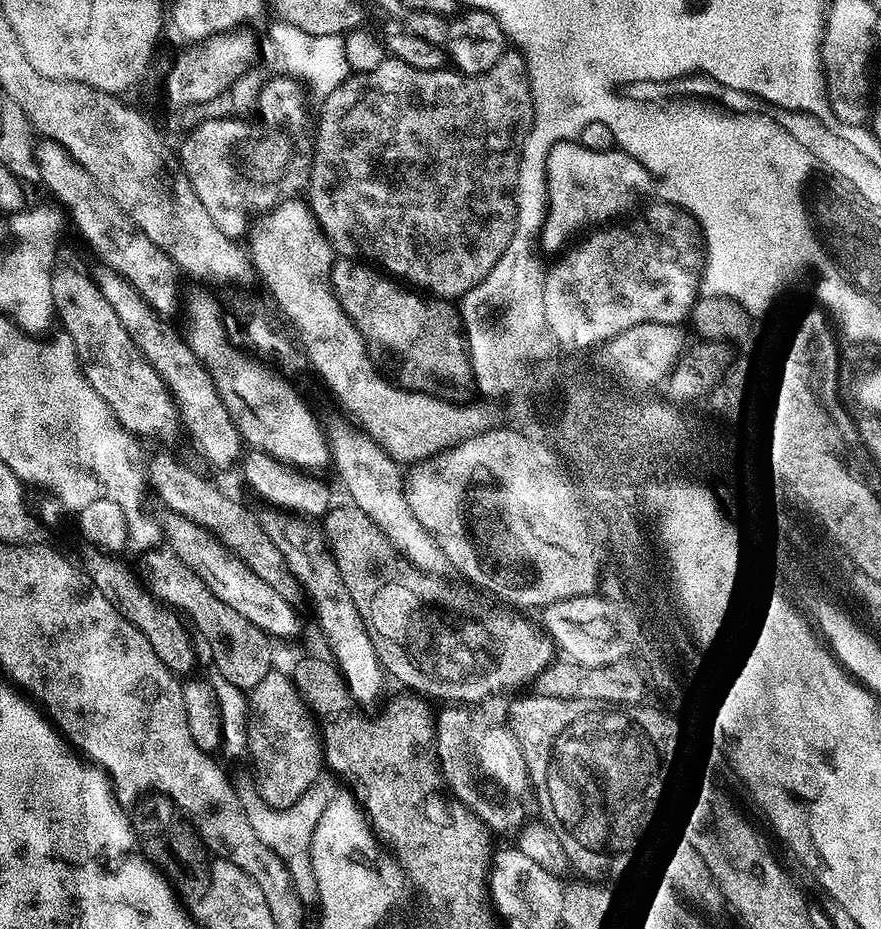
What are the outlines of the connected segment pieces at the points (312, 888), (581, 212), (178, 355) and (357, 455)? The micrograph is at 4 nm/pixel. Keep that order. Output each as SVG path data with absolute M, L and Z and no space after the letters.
M237 783L236 786L239 801L242 802L242 810L250 821L250 826L258 834L258 838L270 846L280 858L284 865L290 870L292 882L295 886L299 900L306 906L317 903L317 883L314 882L312 874L312 863L309 860L309 846L313 838L314 826L321 817L322 810L328 805L329 791L322 787L322 784L315 784L306 790L302 797L294 802L293 806L284 808L270 807L261 798L251 783Z
M563 140L548 151L545 160L548 214L544 217L538 244L548 252L559 253L577 235L575 232L579 228L604 226L623 217L623 212L634 207L636 199L643 192L648 192L651 188L653 191L654 188L652 175L646 170L646 166L619 150L586 150L586 146L576 140Z
M100 266L100 269L94 272L94 279L106 297L106 302L110 302L110 307L114 309L114 314L118 314L126 334L130 334L134 346L138 346L144 361L154 369L158 378L162 378L162 382L168 388L176 406L179 423L184 423L193 444L216 468L228 468L235 460L237 463L242 456L242 441L238 430L210 374L204 369L202 362L198 362L194 350L190 350L187 339L179 331L176 333L168 325L169 321L153 310L150 302L146 302L146 298L134 285L113 268Z
M340 416L334 417L328 426L326 424L326 437L331 467L336 467L336 476L341 486L348 491L347 499L379 526L380 532L392 543L392 547L413 567L424 573L436 570L436 578L442 578L442 570L450 570L449 562L434 538L406 506L401 465L392 460L390 454L386 454L386 450L382 450L382 446L371 440L351 419Z

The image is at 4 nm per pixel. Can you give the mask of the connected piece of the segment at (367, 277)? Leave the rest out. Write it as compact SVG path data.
M356 258L333 259L331 282L332 293L338 298L350 322L354 322L354 326L362 334L364 345L367 346L371 359L381 373L387 374L399 387L407 388L409 392L425 392L428 396L436 396L449 402L465 399L463 396L467 394L468 388L470 392L469 377L456 376L448 360L454 359L456 352L465 351L466 336L462 331L461 321L457 319L457 309L455 312L452 309L455 307L449 301L429 298L419 291L409 290L395 279L389 278L383 271Z

